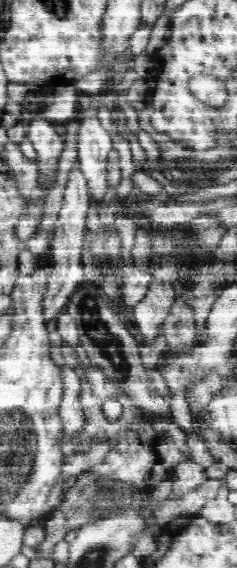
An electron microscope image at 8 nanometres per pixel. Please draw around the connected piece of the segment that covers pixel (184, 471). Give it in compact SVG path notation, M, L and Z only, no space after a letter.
M189 455L181 456L179 461L175 463L172 471L173 491L169 495L169 501L181 499L183 495L193 491L195 487L199 487L207 479L204 467L199 465L199 463L195 463Z

